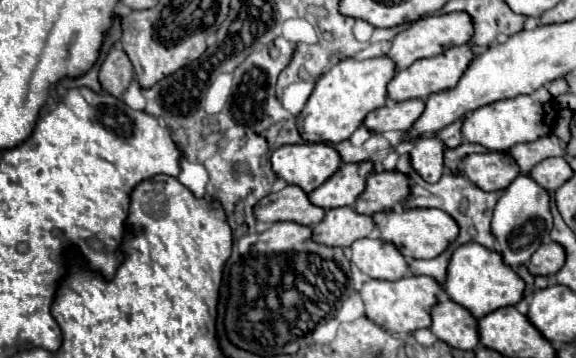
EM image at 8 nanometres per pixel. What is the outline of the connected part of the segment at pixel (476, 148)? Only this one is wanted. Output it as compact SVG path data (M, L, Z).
M463 144L463 146L455 148L455 150L445 150L445 166L447 166L447 170L459 172L461 158L465 158L471 152L485 152L485 148L481 148L479 144Z

